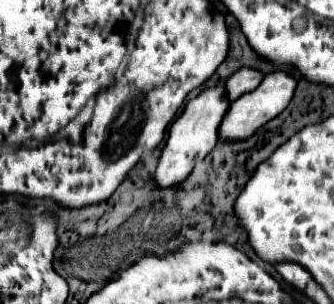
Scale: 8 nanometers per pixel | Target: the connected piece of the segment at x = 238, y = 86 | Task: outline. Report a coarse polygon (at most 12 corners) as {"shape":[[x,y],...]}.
{"shape":[[240,68],[224,84],[226,100],[234,102],[262,82],[262,74]]}

